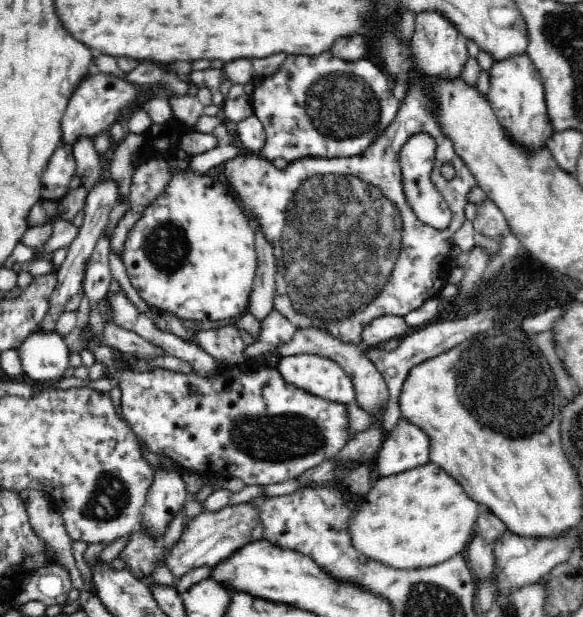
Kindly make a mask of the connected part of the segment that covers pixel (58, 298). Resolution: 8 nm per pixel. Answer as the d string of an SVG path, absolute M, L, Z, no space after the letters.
M108 175L101 183L97 183L89 192L83 208L85 216L84 223L79 229L80 232L78 232L76 240L68 247L68 256L66 256L64 264L62 264L57 271L57 286L49 297L48 312L46 312L44 318L39 322L36 331L56 333L56 323L60 316L66 311L66 304L68 304L71 298L82 293L85 280L85 269L88 266L88 262L90 262L90 258L92 258L97 242L100 240L103 231L108 224L108 215L112 210L112 206L119 201L120 196L119 182L111 178L111 175Z

